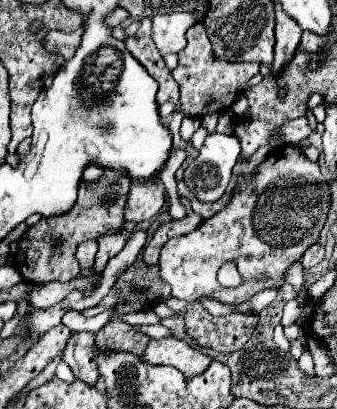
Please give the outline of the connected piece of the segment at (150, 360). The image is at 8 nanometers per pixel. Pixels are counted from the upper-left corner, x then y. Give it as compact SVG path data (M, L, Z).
M161 338L151 340L143 352L143 362L151 366L173 366L185 374L185 378L191 378L195 374L201 374L211 364L211 358L207 358L199 348L187 346L187 342L177 338Z

